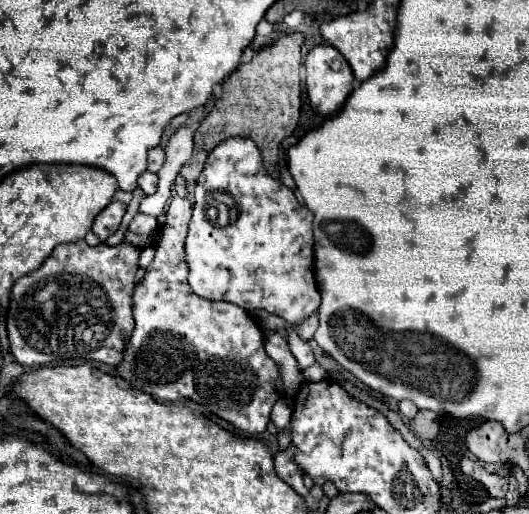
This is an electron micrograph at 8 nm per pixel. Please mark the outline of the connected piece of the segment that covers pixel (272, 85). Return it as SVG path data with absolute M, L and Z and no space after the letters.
M285 33L275 43L263 47L249 63L241 63L235 73L223 81L223 95L215 101L213 111L201 121L195 131L195 149L191 159L181 167L179 175L185 181L197 181L207 155L227 137L249 137L257 143L267 173L279 179L279 149L281 141L293 135L301 115L301 45L303 33Z

